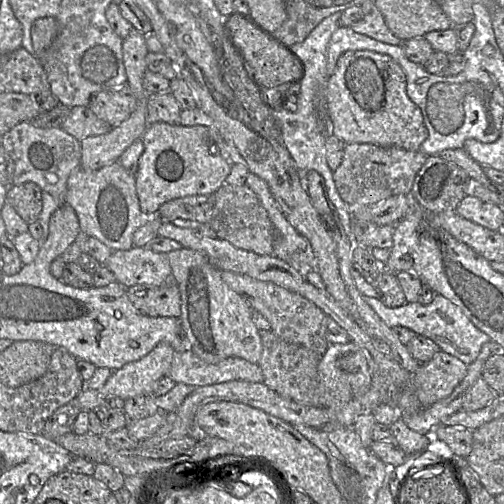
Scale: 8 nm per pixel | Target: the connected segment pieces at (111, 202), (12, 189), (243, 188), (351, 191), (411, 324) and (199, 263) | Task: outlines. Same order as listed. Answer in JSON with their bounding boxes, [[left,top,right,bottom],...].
[[64,161,151,251],[6,182,42,224],[202,184,274,255],[333,143,427,205],[363,293,491,365],[167,247,262,364]]

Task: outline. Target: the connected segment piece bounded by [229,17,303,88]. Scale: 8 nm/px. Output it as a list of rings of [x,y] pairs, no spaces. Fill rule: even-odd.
[[[234,17],[229,22],[231,39],[238,48],[244,63],[249,68],[253,78],[267,88],[273,88],[285,83],[300,83],[303,77],[303,66],[298,57],[290,50],[281,48],[261,31],[246,20]]]

